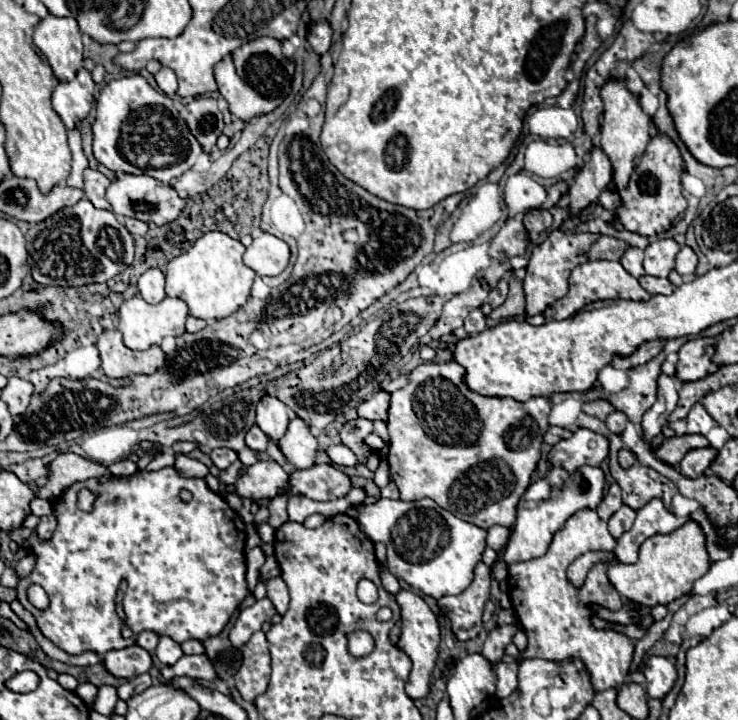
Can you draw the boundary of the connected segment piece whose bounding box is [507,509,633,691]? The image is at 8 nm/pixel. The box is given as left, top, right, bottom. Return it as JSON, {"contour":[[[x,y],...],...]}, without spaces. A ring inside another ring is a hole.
{"contour":[[[581,509],[579,513],[567,519],[561,531],[555,533],[553,543],[549,545],[543,557],[511,565],[507,577],[507,591],[515,615],[519,617],[529,637],[529,645],[525,651],[521,651],[521,657],[525,659],[541,657],[559,663],[569,659],[579,659],[589,671],[595,691],[605,691],[623,685],[623,681],[629,675],[629,665],[633,659],[633,643],[623,633],[599,631],[593,629],[589,623],[589,617],[593,615],[591,609],[587,607],[589,603],[599,603],[611,611],[619,611],[623,607],[621,595],[609,583],[605,573],[609,563],[595,565],[581,589],[575,589],[567,581],[567,567],[571,561],[575,561],[579,555],[587,551],[599,551],[599,549],[611,551],[613,547],[615,539],[611,537],[607,523],[599,519],[597,511]]]}

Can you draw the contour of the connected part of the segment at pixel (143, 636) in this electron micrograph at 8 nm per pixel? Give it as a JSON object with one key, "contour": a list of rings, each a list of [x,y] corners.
{"contour":[[[143,631],[143,633],[139,633],[139,637],[137,637],[137,645],[143,647],[143,649],[147,649],[149,653],[155,651],[157,643],[159,643],[159,635],[157,635],[155,631]]]}

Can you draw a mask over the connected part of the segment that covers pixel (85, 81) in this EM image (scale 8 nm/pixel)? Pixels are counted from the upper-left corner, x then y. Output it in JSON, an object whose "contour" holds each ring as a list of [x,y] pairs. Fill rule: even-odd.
{"contour":[[[79,69],[73,81],[59,81],[53,91],[53,109],[63,119],[65,127],[75,127],[77,121],[83,121],[93,105],[95,83],[87,69]]]}

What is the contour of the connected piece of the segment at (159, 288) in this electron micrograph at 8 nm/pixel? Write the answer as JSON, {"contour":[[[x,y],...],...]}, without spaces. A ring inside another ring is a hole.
{"contour":[[[147,269],[141,277],[139,277],[139,293],[147,303],[159,303],[165,297],[165,277],[161,269]]]}

